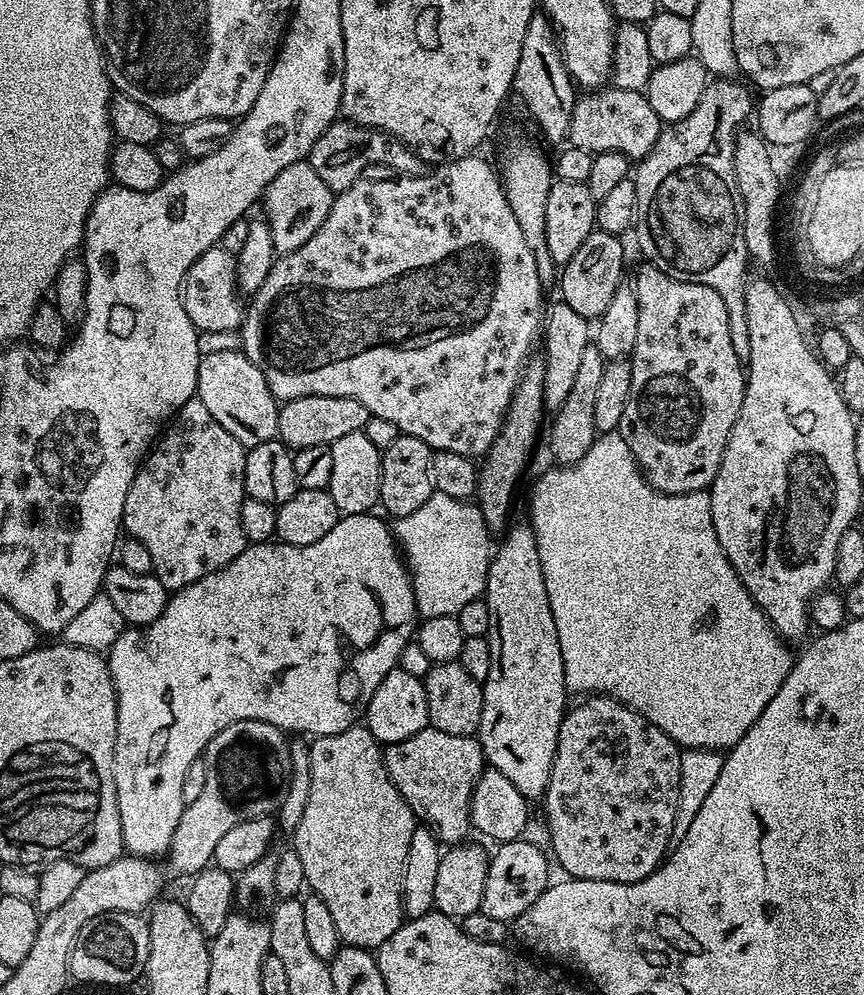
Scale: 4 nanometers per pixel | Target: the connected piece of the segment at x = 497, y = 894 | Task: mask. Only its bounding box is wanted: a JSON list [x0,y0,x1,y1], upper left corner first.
[480,838,548,922]

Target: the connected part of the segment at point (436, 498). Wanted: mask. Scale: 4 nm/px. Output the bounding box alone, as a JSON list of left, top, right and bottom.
[392,490,492,619]

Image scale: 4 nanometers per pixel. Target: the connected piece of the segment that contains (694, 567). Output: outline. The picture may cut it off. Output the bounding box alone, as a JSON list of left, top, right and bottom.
[530,430,794,750]

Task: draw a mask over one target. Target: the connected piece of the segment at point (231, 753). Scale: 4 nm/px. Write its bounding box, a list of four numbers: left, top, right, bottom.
[166,720,292,878]

